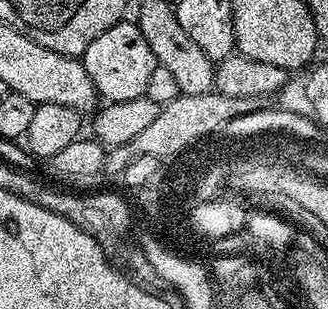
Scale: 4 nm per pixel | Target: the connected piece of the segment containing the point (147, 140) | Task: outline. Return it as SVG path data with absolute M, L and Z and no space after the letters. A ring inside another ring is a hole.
M215 91L196 95L181 95L160 107L157 117L130 143L111 146L107 150L104 163L105 174L123 174L129 163L138 155L154 155L161 159L175 159L202 141L219 134L225 126L240 116L250 115L262 109L261 98L249 95L246 99L230 99L230 95L222 95Z

